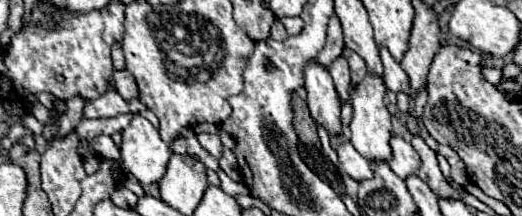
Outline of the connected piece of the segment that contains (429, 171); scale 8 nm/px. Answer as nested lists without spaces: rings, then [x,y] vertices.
[[[415,136],[411,144],[415,146],[415,150],[419,152],[419,156],[421,156],[421,160],[423,160],[417,176],[419,176],[423,182],[427,182],[427,186],[429,186],[439,198],[457,198],[457,200],[461,200],[461,194],[445,180],[445,176],[443,176],[443,172],[441,172],[441,168],[439,168],[439,164],[437,164],[435,152],[423,142],[423,138],[421,138],[421,136]]]

